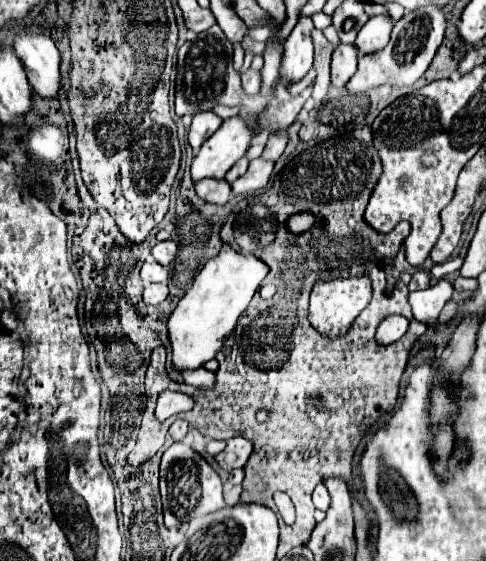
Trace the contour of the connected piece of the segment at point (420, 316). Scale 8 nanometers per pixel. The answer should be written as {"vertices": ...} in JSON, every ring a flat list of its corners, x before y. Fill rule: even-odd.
{"vertices":[[443,277,427,291,409,293,409,303,413,307,413,319,425,323,431,329,439,327,439,313,443,305,453,297,453,283]]}

